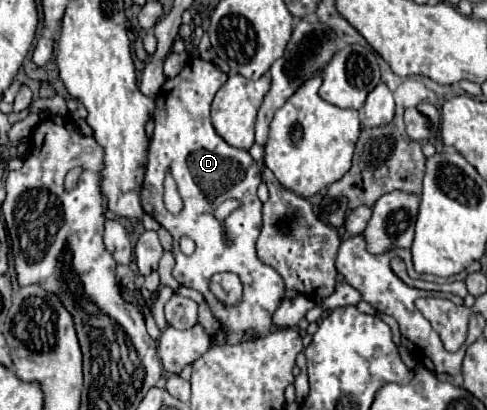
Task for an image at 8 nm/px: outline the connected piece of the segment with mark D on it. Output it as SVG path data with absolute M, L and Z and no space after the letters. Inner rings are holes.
M193 57L183 71L167 79L157 95L155 107L155 131L149 143L147 171L141 189L141 205L147 215L161 223L173 237L173 277L179 285L197 289L215 319L225 333L225 343L237 345L243 341L253 341L269 335L273 327L273 313L285 297L285 283L277 271L263 265L255 253L255 241L261 229L261 201L257 197L257 187L261 183L261 165L249 155L249 151L231 147L217 135L211 125L209 107L213 95L227 81L227 75L219 71L213 63ZM171 167L177 191L183 199L183 209L179 215L171 215L163 205L163 177L165 169ZM227 199L241 199L241 207L235 209L225 223L219 223L213 211ZM223 229L231 237L231 245L223 241ZM189 235L197 249L191 257L179 251L179 237ZM219 271L233 271L243 281L243 299L237 307L223 307L209 291L209 279Z

